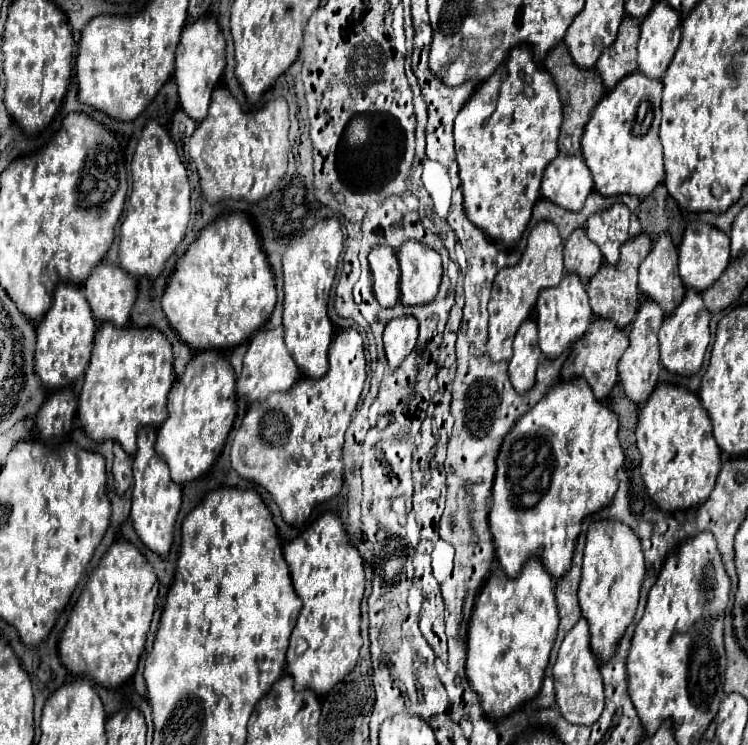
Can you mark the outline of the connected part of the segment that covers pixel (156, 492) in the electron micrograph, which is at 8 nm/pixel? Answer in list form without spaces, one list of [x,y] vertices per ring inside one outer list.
[[[143,427],[143,431],[139,431],[137,435],[137,453],[133,461],[135,483],[133,483],[131,521],[143,545],[165,559],[169,557],[169,551],[173,545],[175,521],[177,521],[177,513],[181,507],[181,487],[171,479],[167,471],[167,463],[163,463],[163,459],[155,455],[155,447],[153,447],[155,439],[157,439],[155,427]]]

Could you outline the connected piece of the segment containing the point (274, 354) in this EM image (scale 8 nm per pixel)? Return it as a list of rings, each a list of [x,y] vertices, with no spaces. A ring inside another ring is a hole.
[[[277,327],[269,333],[255,333],[249,343],[247,355],[243,359],[243,371],[237,379],[237,395],[247,399],[249,403],[263,403],[271,393],[285,393],[293,387],[293,383],[301,377],[299,367],[295,365],[291,353],[283,341],[283,327]]]

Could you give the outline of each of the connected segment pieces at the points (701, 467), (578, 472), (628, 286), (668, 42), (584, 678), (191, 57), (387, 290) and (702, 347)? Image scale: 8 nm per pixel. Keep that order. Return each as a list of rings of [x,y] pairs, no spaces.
[[[657,385],[657,389],[651,393],[651,397],[647,399],[647,403],[639,413],[639,425],[635,435],[637,435],[637,449],[641,453],[639,471],[645,481],[645,491],[653,499],[657,509],[661,509],[663,513],[673,513],[679,509],[691,509],[699,507],[699,503],[705,503],[721,471],[721,449],[711,435],[709,415],[695,393],[683,387]]]
[[[585,379],[555,383],[551,393],[515,423],[513,431],[503,439],[497,457],[489,525],[497,561],[507,577],[519,575],[521,565],[531,557],[537,557],[553,579],[563,575],[563,571],[569,571],[573,549],[581,533],[581,523],[585,517],[611,503],[619,485],[617,471],[621,469],[623,461],[623,449],[617,439],[617,415],[605,403],[595,399]]]
[[[639,233],[637,237],[633,237],[627,243],[623,243],[623,247],[621,247],[621,259],[619,259],[617,265],[603,263],[601,269],[597,271],[597,275],[593,275],[593,279],[587,285],[587,293],[589,293],[589,303],[593,307],[593,313],[597,317],[615,321],[619,329],[627,327],[633,321],[635,311],[639,309],[637,273],[639,273],[641,261],[649,255],[649,251],[651,251],[651,237],[645,235],[645,233]]]
[[[655,3],[651,13],[641,21],[639,71],[645,77],[661,79],[677,51],[681,37],[681,17],[667,3]]]
[[[579,619],[577,625],[571,631],[567,631],[553,667],[553,677],[555,701],[563,719],[567,719],[573,725],[595,723],[603,711],[603,679],[599,673],[599,663],[589,647],[589,625],[585,619]]]
[[[203,17],[189,23],[183,29],[177,59],[175,59],[175,83],[179,89],[179,103],[191,119],[203,121],[207,117],[207,107],[211,101],[213,89],[219,85],[225,69],[225,37],[213,17]]]
[[[375,245],[369,253],[369,267],[377,301],[383,307],[395,305],[399,299],[399,261],[395,259],[395,251],[387,245]]]
[[[687,289],[685,299],[681,301],[681,305],[673,311],[673,315],[665,317],[661,329],[659,329],[659,343],[661,343],[661,365],[675,375],[683,375],[683,377],[691,377],[695,373],[699,373],[699,369],[703,367],[703,359],[705,359],[705,351],[709,345],[709,311],[703,305],[703,299],[697,291]]]

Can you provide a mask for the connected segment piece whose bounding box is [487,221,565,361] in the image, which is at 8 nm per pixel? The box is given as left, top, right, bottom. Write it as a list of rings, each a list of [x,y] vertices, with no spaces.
[[[541,221],[533,227],[529,235],[523,259],[515,267],[507,267],[495,275],[489,299],[489,339],[487,339],[487,351],[493,361],[511,359],[513,339],[515,331],[519,329],[519,323],[523,323],[523,319],[529,317],[531,309],[537,303],[539,291],[555,287],[563,279],[563,275],[565,275],[563,241],[559,237],[559,231],[551,221]]]

